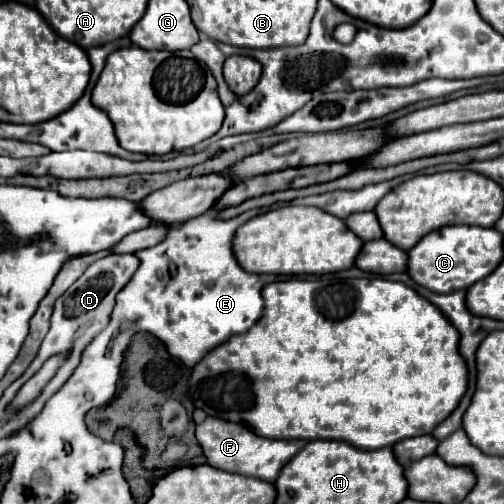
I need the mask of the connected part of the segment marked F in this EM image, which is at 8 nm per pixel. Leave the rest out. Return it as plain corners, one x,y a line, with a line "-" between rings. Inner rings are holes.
207,417
201,425
197,425
197,441
203,447
203,453
207,457
207,463
229,471
229,473
239,473
239,475
247,475
247,477
257,477
263,481
273,483
281,471
281,467
297,453
301,451
301,447
305,447
307,441
301,439
293,439
293,441
283,441
283,439
267,439
267,437
259,437
253,431
245,429
243,425
235,425
223,419
215,419
215,417

